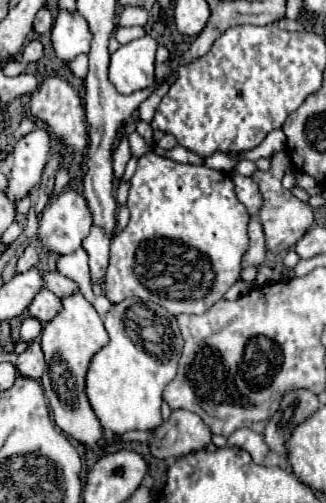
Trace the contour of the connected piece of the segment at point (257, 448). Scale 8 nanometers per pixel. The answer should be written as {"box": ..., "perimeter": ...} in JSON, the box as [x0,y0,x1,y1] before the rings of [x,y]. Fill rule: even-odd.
{"box":[227,429,269,463],"perimeter":[[[237,429],[227,437],[227,447],[237,447],[245,449],[255,463],[263,463],[265,453],[269,451],[263,437],[251,429]]]}

